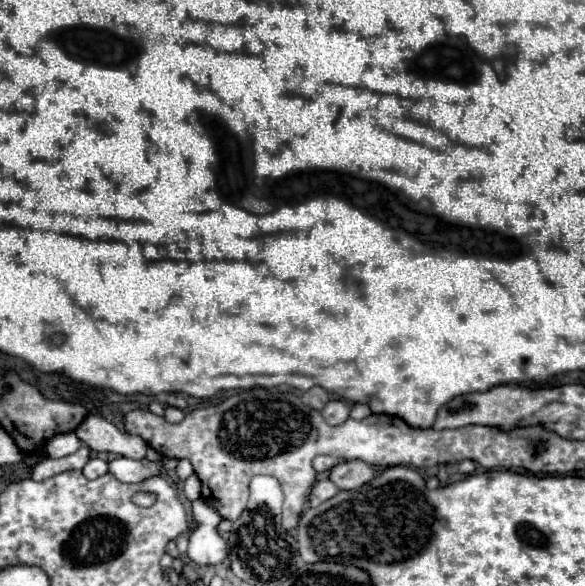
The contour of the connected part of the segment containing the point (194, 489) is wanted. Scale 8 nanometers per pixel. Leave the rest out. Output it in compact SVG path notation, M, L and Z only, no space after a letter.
M192 474L184 482L184 494L186 494L188 500L198 500L200 498L200 478L196 474Z

